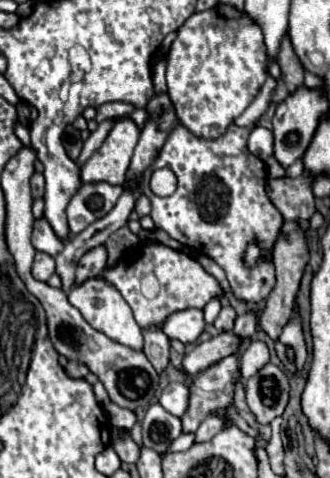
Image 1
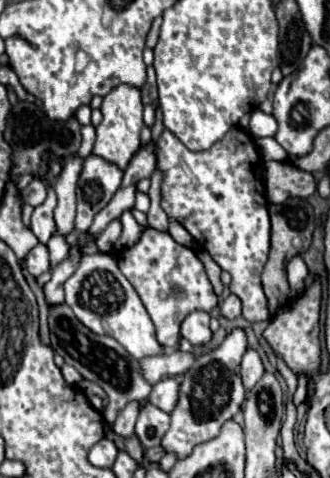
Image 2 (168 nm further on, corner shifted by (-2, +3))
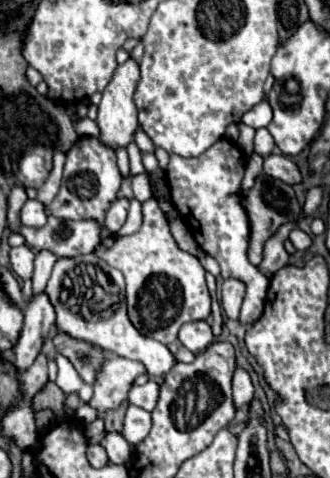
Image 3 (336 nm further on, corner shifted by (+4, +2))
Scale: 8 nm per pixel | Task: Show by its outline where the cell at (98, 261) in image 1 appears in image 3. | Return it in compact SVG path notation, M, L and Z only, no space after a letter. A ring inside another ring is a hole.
M115 200L111 204L111 208L107 210L107 216L105 216L105 222L103 222L107 232L117 234L121 230L121 226L125 224L125 218L127 218L127 208L129 208L127 200Z

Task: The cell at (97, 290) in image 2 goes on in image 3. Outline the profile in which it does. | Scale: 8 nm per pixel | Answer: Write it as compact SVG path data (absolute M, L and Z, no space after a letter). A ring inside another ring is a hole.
M83 254L73 258L59 258L45 292L57 312L57 328L69 336L97 344L117 356L139 360L145 364L149 376L163 376L173 368L175 358L169 348L149 336L143 336L127 316L125 280L117 268L111 268L97 254Z

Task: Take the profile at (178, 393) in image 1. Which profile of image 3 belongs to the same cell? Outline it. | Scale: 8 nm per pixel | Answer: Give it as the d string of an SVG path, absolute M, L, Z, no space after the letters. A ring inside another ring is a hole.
M147 380L143 386L133 386L129 392L129 402L147 412L153 412L157 400L159 400L159 384L155 380Z

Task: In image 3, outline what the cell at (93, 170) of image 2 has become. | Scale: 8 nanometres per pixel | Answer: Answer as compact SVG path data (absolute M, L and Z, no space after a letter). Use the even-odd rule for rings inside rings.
M83 136L67 152L67 162L63 168L63 182L57 198L53 200L49 212L61 220L85 220L95 218L103 222L107 208L117 198L117 190L123 178L117 168L117 158L111 148L105 148L97 138Z

